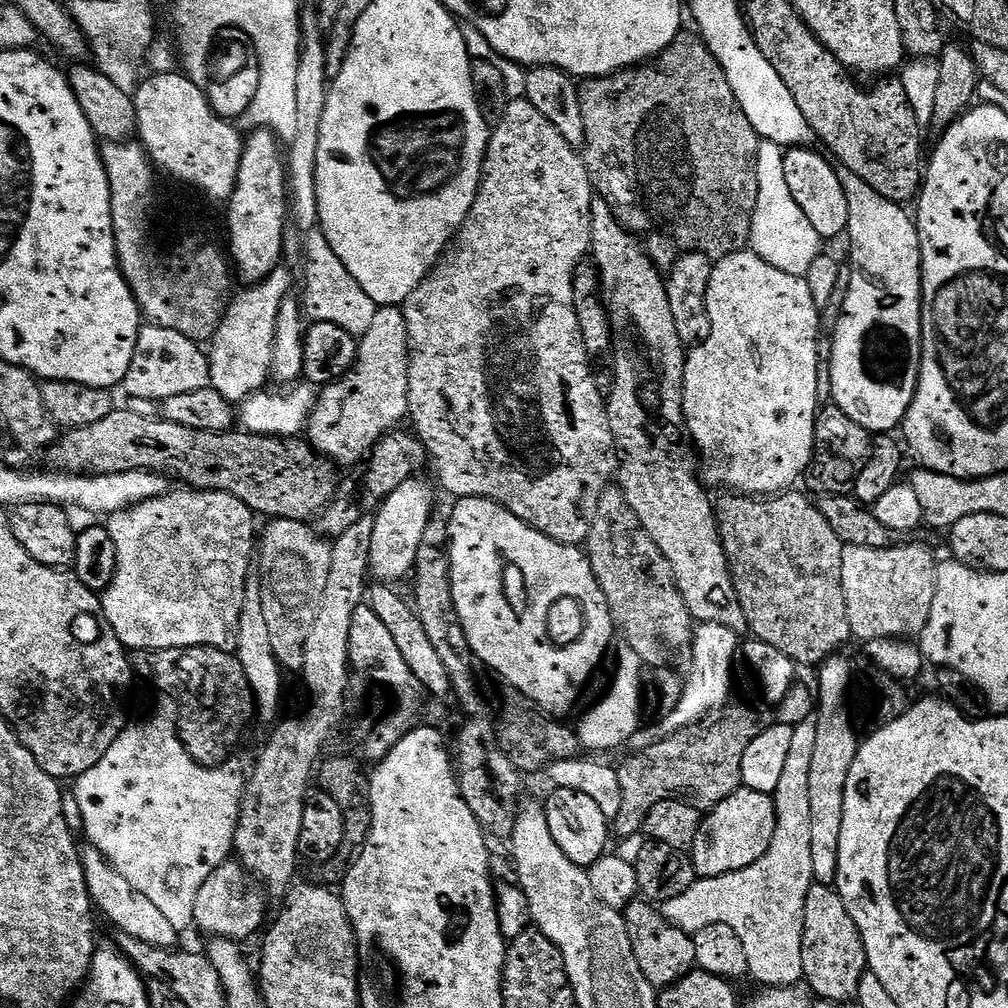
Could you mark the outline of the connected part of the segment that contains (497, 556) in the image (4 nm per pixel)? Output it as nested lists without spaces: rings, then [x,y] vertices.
[[[462,496],[448,516],[448,561],[456,613],[462,630],[485,669],[497,672],[509,689],[521,692],[545,717],[564,718],[576,704],[580,687],[596,672],[614,634],[606,598],[579,547],[559,544],[522,522],[510,510],[481,496]]]

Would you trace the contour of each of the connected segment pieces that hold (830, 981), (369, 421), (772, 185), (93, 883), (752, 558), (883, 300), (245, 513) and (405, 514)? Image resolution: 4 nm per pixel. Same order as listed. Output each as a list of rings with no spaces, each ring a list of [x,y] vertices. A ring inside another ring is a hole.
[[[813,882],[810,894],[806,894],[802,966],[807,987],[819,999],[829,1000],[837,1006],[844,1006],[847,1000],[856,1000],[858,982],[862,982],[868,971],[868,959],[858,926],[854,926],[854,918],[850,918],[846,902],[842,902],[839,892],[831,884]]]
[[[400,306],[377,307],[374,326],[359,337],[356,349],[356,365],[335,384],[327,385],[319,393],[316,407],[308,418],[306,439],[321,456],[333,465],[352,464],[356,466],[371,453],[372,447],[389,432],[399,429],[408,416],[408,395],[410,374],[408,373],[408,330],[404,309]]]
[[[780,150],[773,156],[761,155],[758,166],[758,182],[760,183],[760,197],[758,206],[754,206],[752,219],[752,233],[748,239],[750,250],[758,258],[770,262],[778,270],[786,274],[807,277],[814,258],[822,254],[822,241],[818,230],[810,226],[810,218],[802,214],[802,206],[794,202],[790,190],[786,186],[784,173],[784,152]]]
[[[85,847],[82,852],[82,859],[84,861],[84,873],[86,874],[86,886],[92,896],[93,905],[98,909],[99,915],[101,912],[110,923],[116,926],[115,931],[117,933],[130,938],[138,938],[138,942],[146,942],[150,946],[170,949],[177,947],[176,936],[178,936],[178,930],[174,926],[170,926],[170,921],[162,915],[161,905],[152,896],[142,894],[137,888],[130,886],[130,882],[126,878],[122,878],[122,874],[118,874],[116,869],[104,859],[104,853],[96,848]]]
[[[789,490],[773,494],[767,498],[757,498],[747,494],[724,494],[721,495],[724,496],[721,500],[715,501],[714,511],[716,513],[716,525],[720,531],[720,541],[724,547],[724,553],[728,559],[728,569],[734,582],[734,590],[738,594],[738,602],[742,606],[744,617],[748,619],[751,635],[757,640],[782,650],[782,654],[786,654],[797,666],[804,666],[804,664],[819,666],[829,656],[837,655],[843,649],[840,647],[847,640],[853,639],[850,614],[846,610],[846,594],[842,590],[842,554],[846,545],[838,538],[838,534],[834,534],[830,522],[826,522],[826,518],[820,513],[819,507],[813,501],[811,504],[802,493],[796,491]]]
[[[840,166],[836,168],[838,178],[842,182],[842,190],[846,190],[846,206],[848,207],[848,231],[846,240],[852,243],[852,261],[850,267],[850,290],[846,294],[846,306],[842,306],[842,318],[838,318],[837,332],[832,336],[832,361],[830,362],[831,379],[833,390],[830,393],[835,407],[841,408],[858,426],[862,426],[873,434],[888,434],[893,430],[899,429],[904,422],[904,415],[910,410],[910,402],[916,393],[916,387],[920,385],[920,359],[922,358],[922,346],[924,332],[922,331],[922,306],[924,305],[924,291],[922,290],[922,270],[920,269],[920,235],[916,229],[916,221],[911,215],[904,213],[905,209],[892,200],[882,198],[874,186],[862,182],[858,174],[854,174],[848,168]],[[883,336],[888,336],[888,360],[884,356],[872,356],[872,344],[879,342]]]
[[[169,490],[165,496],[159,496],[158,498],[150,498],[146,502],[141,504],[135,504],[129,508],[124,508],[121,512],[111,513],[107,517],[106,527],[110,538],[114,538],[114,546],[118,550],[118,566],[116,567],[116,573],[114,578],[110,582],[110,586],[102,594],[102,603],[104,606],[104,617],[110,622],[110,626],[114,630],[114,634],[123,642],[125,648],[129,650],[135,650],[136,652],[157,652],[158,650],[170,650],[171,648],[223,648],[225,650],[232,650],[236,647],[236,631],[238,630],[238,624],[240,622],[240,615],[242,614],[242,604],[244,602],[244,591],[248,585],[250,579],[250,573],[254,568],[254,553],[258,548],[258,528],[256,532],[256,520],[257,517],[248,509],[246,502],[242,502],[238,498],[234,498],[234,494],[229,492],[205,492],[203,490],[184,490],[186,492],[176,492],[176,490]]]
[[[419,478],[402,482],[394,494],[380,505],[374,516],[374,534],[370,538],[371,575],[380,582],[396,582],[416,567],[418,546],[422,546],[422,534],[426,534],[428,519],[434,515],[432,492]]]

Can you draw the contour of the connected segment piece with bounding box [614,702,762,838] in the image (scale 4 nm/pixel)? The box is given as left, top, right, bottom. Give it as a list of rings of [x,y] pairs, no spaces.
[[[729,702],[722,708],[716,708],[708,716],[702,718],[697,724],[686,729],[680,729],[673,736],[658,741],[646,749],[633,751],[624,760],[624,765],[619,765],[618,782],[622,782],[622,807],[614,817],[614,832],[617,837],[635,836],[641,831],[646,814],[658,802],[667,800],[681,800],[690,806],[701,810],[710,810],[718,806],[730,794],[734,794],[742,787],[742,758],[746,754],[746,748],[750,742],[757,738],[762,729],[760,716],[752,708],[744,704]]]

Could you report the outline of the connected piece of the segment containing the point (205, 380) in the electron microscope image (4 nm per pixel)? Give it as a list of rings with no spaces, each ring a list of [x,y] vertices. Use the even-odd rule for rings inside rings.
[[[145,323],[134,346],[134,358],[130,358],[130,370],[126,370],[122,385],[125,397],[163,402],[166,398],[174,398],[174,394],[190,394],[209,387],[208,352],[200,348],[203,347],[197,341],[186,338],[186,334],[178,334],[178,330]]]

